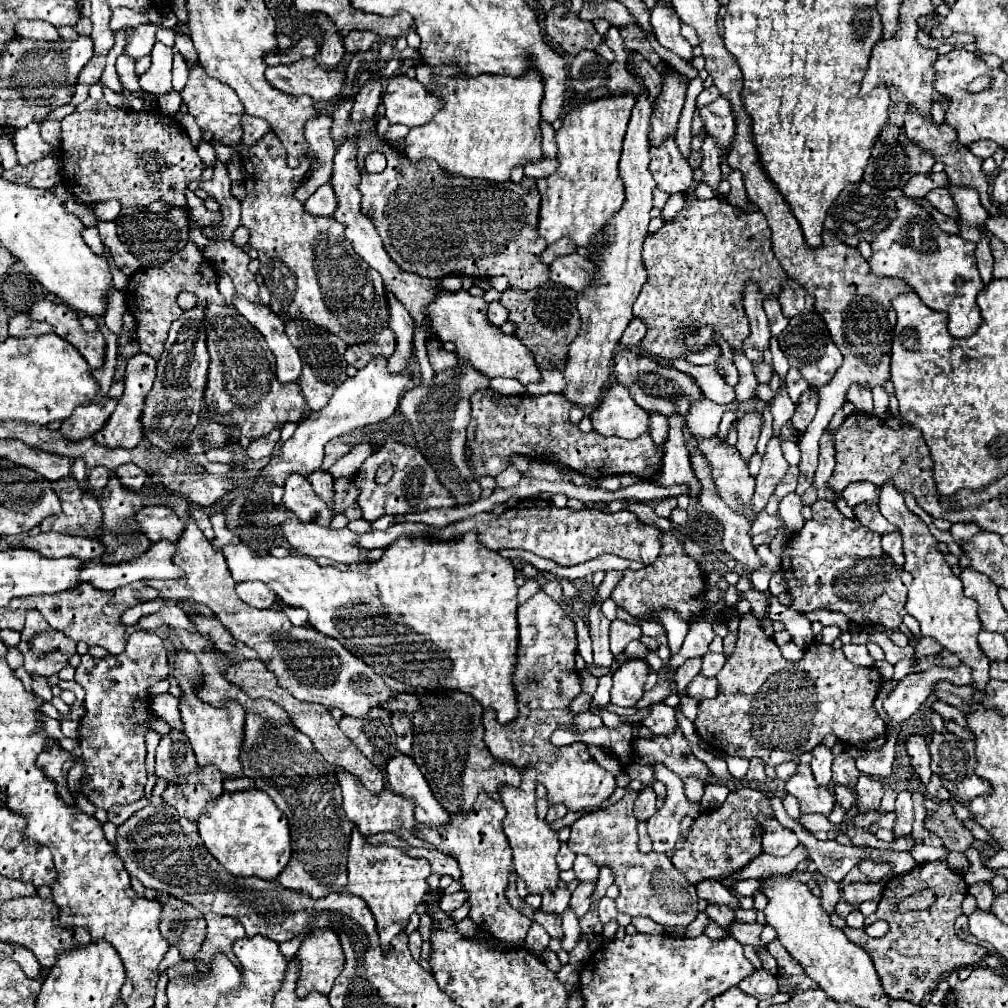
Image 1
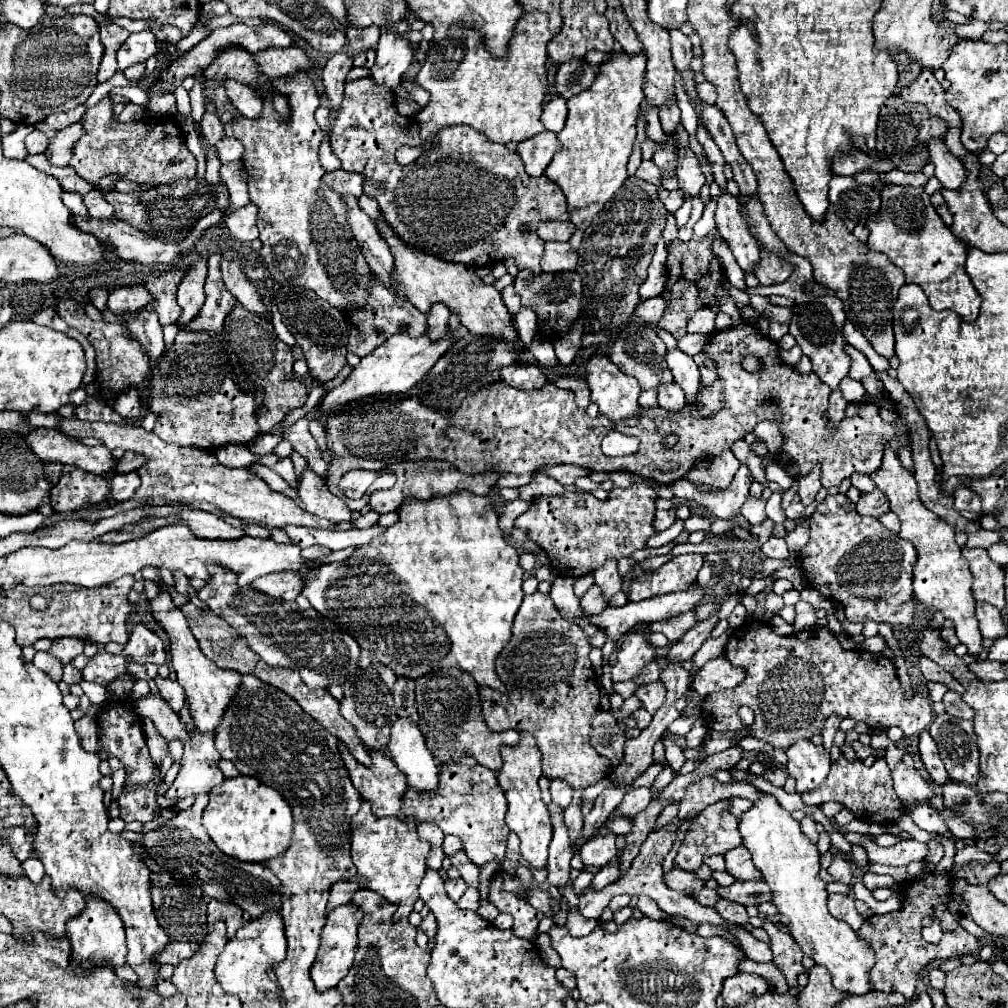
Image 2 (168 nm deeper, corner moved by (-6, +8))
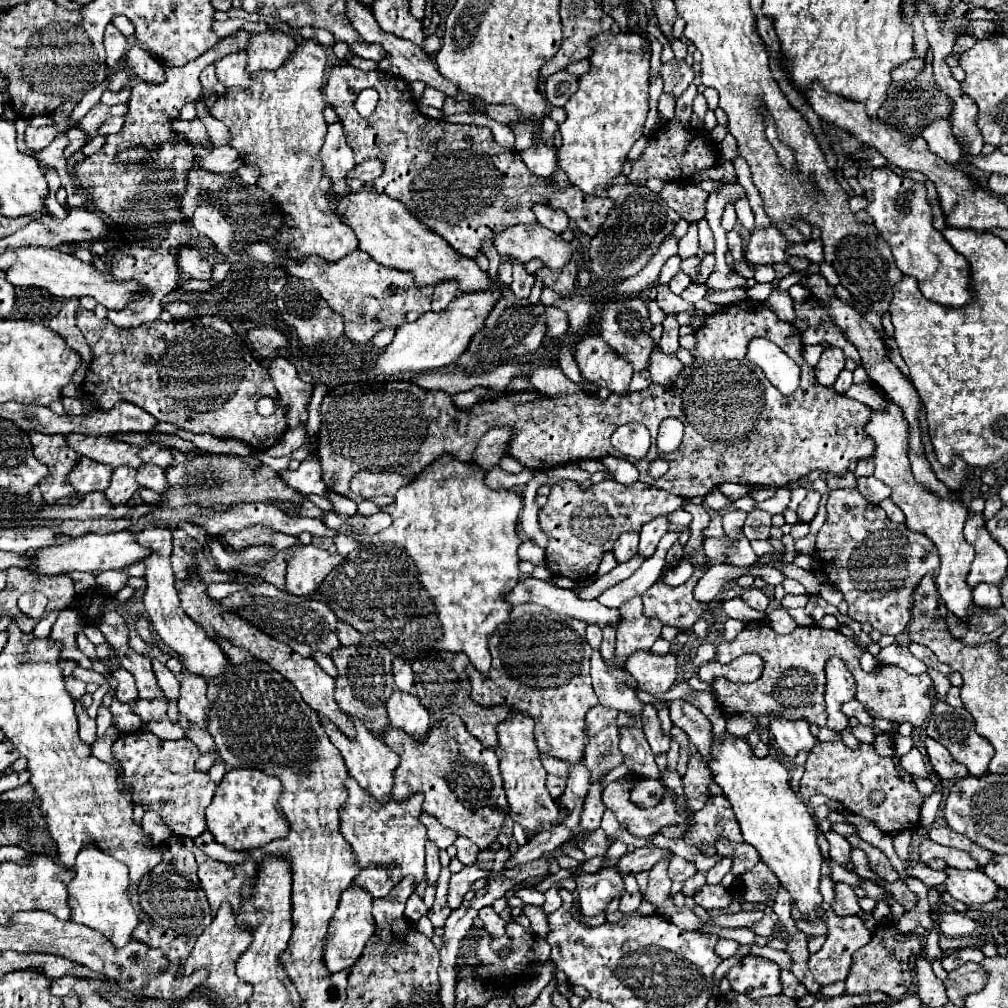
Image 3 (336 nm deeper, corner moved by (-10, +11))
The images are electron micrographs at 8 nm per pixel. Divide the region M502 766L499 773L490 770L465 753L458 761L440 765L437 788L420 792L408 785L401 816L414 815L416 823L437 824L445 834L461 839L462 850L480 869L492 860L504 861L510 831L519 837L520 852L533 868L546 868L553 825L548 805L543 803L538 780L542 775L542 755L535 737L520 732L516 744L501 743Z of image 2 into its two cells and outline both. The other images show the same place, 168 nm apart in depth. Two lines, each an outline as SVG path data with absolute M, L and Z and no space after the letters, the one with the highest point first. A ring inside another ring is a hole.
M520 732L516 744L501 743L502 766L497 773L497 784L508 803L505 822L510 831L519 837L520 852L533 868L546 868L548 847L553 836L553 825L548 805L543 803L538 780L542 775L542 755L535 737L529 732Z
M465 753L458 761L450 761L439 767L435 790L420 792L408 785L402 799L405 802L402 802L401 816L406 818L414 815L417 824L422 821L432 822L445 835L461 839L462 850L475 867L481 869L495 859L504 861L510 828L505 822L508 803L497 784L497 773L478 764L470 753Z

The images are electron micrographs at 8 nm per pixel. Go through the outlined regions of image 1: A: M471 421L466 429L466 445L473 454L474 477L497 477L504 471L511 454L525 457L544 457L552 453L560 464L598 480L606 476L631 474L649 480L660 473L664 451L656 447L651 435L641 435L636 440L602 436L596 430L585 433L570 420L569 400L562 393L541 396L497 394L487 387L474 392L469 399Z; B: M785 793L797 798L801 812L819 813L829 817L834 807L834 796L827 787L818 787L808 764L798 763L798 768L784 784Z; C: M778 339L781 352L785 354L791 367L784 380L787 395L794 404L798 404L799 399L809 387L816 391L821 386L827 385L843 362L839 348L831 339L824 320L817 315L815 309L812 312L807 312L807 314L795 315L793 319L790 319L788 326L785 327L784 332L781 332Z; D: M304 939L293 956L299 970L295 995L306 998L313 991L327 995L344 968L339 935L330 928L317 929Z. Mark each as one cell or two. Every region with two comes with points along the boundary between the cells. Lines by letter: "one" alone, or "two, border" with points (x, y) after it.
A: one
B: one
C: two, border (791, 367), (794, 367), (810, 386)
D: one

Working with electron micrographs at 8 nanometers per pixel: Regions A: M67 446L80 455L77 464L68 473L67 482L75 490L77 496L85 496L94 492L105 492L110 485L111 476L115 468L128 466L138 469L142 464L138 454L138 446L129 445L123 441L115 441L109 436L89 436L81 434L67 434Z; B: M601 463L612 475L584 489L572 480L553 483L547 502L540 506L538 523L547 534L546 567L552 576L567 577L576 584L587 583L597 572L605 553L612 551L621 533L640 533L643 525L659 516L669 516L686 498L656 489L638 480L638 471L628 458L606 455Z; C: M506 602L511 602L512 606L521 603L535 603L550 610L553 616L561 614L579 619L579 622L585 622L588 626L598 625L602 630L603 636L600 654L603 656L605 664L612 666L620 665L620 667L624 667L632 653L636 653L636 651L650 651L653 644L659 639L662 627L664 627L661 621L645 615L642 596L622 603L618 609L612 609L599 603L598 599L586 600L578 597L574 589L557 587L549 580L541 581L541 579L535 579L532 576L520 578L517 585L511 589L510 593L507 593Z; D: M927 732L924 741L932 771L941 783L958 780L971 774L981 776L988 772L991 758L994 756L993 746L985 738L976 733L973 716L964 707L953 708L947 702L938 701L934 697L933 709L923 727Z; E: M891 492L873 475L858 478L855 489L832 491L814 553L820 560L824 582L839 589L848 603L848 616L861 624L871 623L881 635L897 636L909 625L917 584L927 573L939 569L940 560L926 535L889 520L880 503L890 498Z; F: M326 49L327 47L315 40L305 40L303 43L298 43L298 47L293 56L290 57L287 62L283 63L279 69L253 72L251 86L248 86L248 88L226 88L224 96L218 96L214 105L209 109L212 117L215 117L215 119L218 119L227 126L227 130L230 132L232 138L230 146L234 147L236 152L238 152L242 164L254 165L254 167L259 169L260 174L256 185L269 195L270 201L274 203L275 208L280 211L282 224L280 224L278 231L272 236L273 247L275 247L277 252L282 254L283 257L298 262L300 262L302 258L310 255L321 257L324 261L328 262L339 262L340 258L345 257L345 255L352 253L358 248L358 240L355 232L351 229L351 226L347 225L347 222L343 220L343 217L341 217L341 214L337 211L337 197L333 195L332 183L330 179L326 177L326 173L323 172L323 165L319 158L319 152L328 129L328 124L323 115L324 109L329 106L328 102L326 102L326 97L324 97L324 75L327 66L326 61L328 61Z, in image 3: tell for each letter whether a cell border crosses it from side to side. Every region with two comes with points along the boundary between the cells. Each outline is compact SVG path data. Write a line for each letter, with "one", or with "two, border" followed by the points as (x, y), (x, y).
A: two, border (80, 457), (86, 456), (96, 462), (109, 465), (114, 469)
B: two, border (612, 479), (624, 484), (638, 480)
C: two, border (619, 608), (619, 623), (615, 629), (615, 643), (613, 645), (613, 660), (616, 664)
D: two, border (927, 736), (934, 738), (942, 744), (969, 773)
E: two, border (857, 488), (868, 501), (879, 505)
F: one

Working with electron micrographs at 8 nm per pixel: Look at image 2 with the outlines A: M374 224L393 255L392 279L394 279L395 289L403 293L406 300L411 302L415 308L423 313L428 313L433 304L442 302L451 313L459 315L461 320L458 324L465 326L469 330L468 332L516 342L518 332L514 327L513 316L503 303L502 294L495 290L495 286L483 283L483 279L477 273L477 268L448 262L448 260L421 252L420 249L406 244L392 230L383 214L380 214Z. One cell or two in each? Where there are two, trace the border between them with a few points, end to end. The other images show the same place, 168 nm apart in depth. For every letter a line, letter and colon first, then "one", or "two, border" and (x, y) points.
A: one

